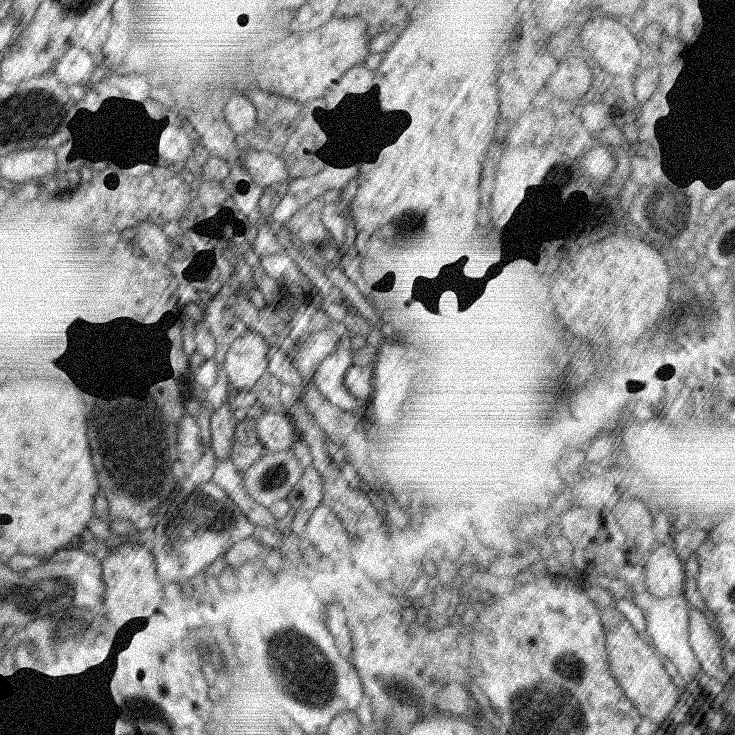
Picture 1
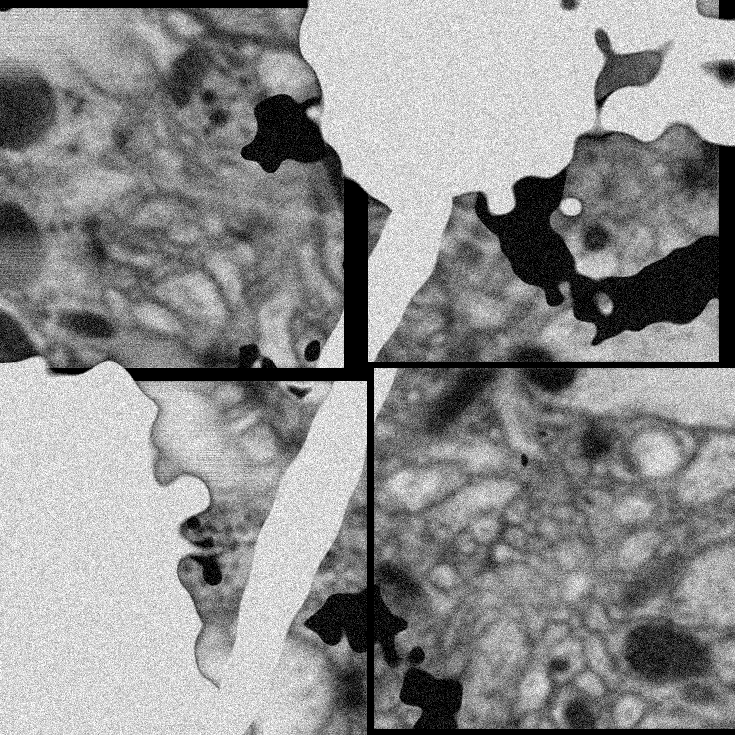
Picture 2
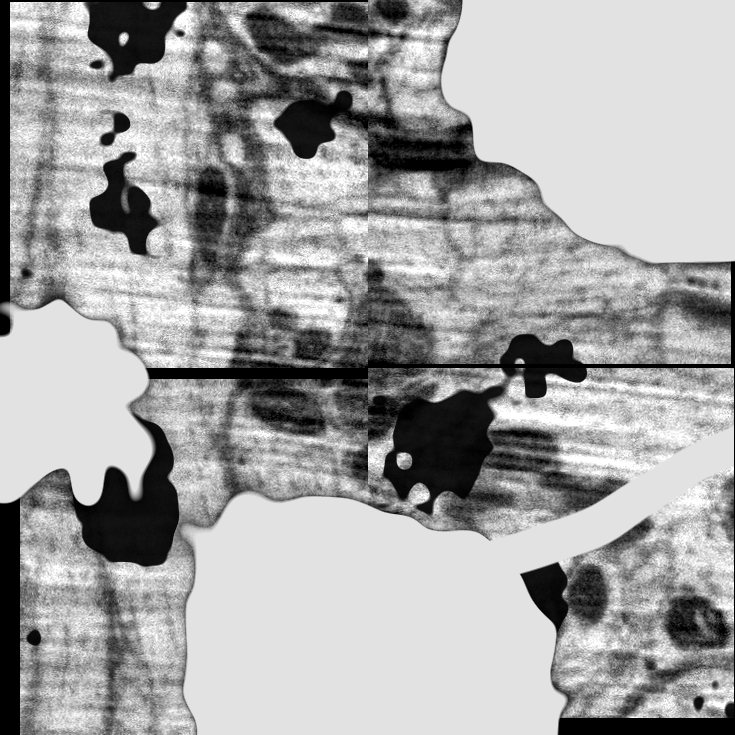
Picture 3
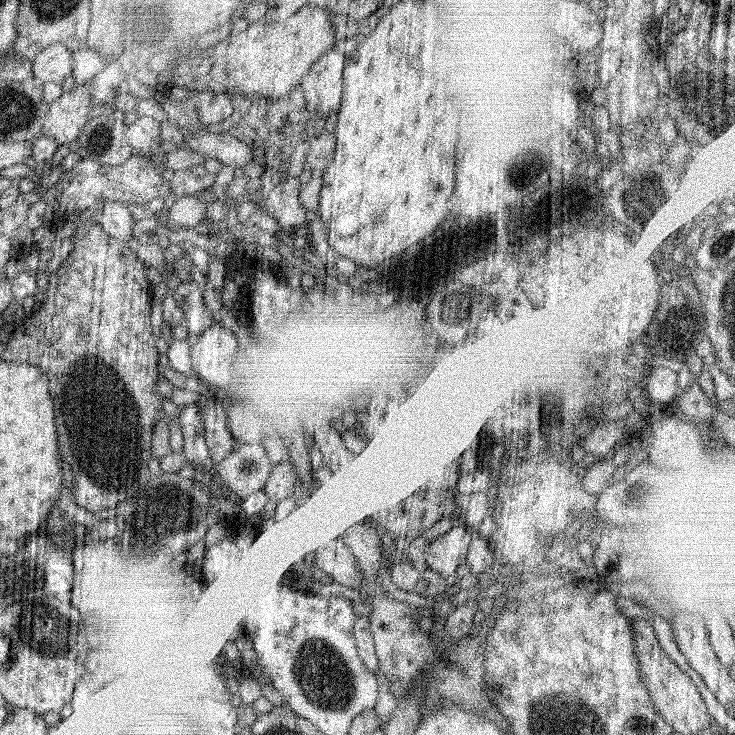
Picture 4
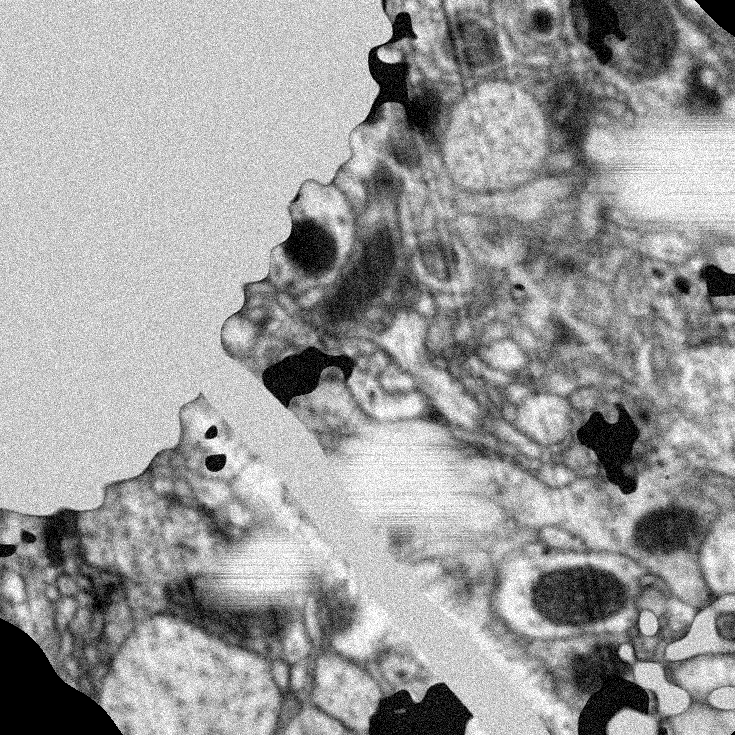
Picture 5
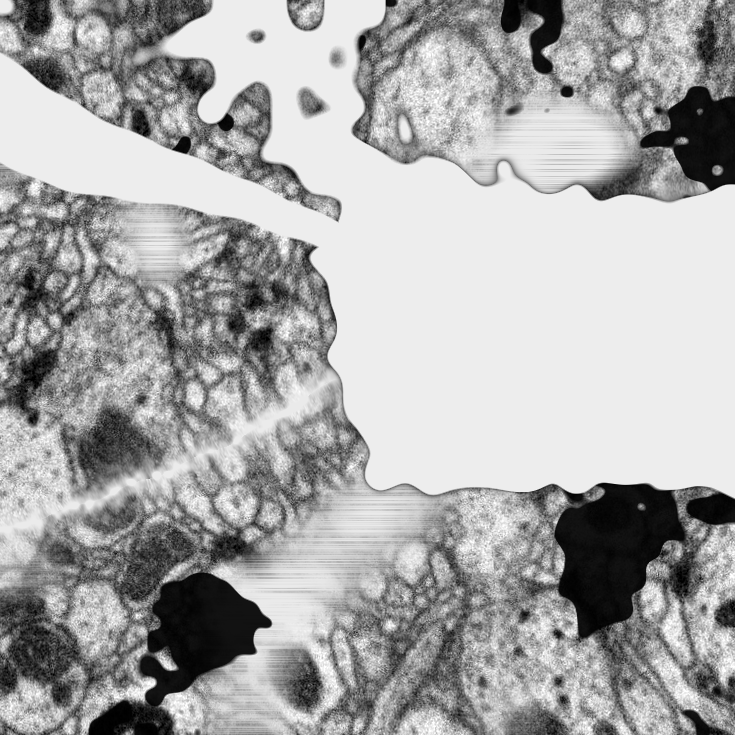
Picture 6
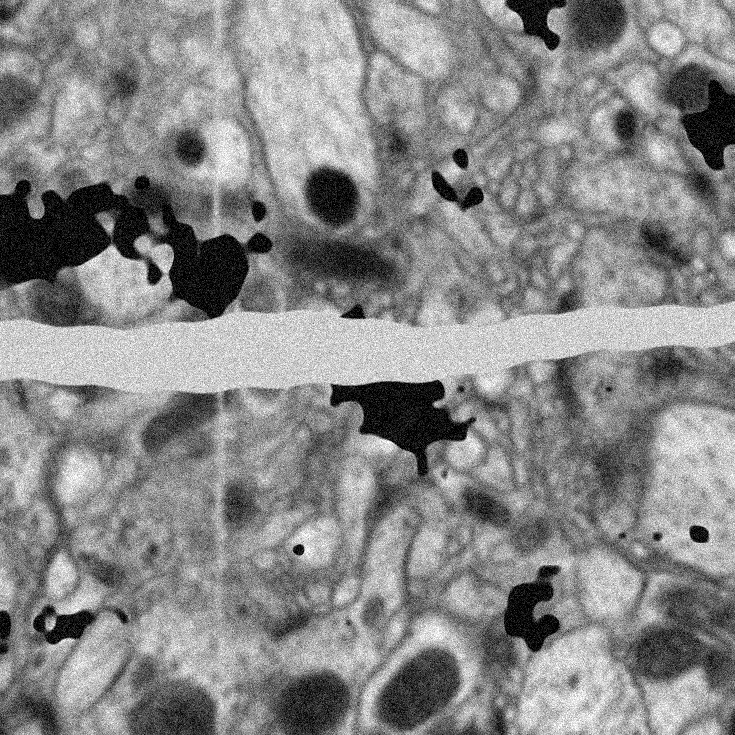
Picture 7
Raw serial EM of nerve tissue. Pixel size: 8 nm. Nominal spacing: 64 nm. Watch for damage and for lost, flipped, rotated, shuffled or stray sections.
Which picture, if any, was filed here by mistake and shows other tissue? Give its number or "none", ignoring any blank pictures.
3

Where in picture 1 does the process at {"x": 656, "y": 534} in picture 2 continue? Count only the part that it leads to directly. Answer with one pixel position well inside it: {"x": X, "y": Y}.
{"x": 239, "y": 113}

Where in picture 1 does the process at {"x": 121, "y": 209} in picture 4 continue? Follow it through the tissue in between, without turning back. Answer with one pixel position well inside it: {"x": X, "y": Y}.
{"x": 156, "y": 245}

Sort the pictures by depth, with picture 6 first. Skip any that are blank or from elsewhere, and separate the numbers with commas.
6, 4, 1, 5, 7, 2

